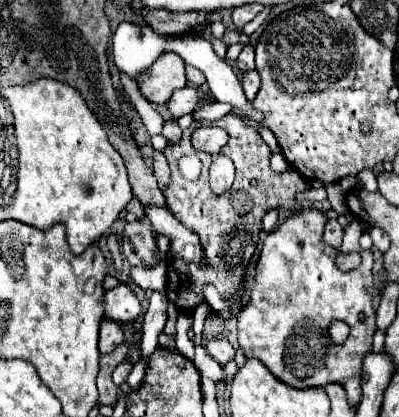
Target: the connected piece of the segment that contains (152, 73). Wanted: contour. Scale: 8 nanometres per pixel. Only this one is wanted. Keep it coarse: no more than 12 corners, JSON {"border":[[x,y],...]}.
{"border":[[167,52],[139,78],[141,94],[165,104],[187,84],[185,62]]}

